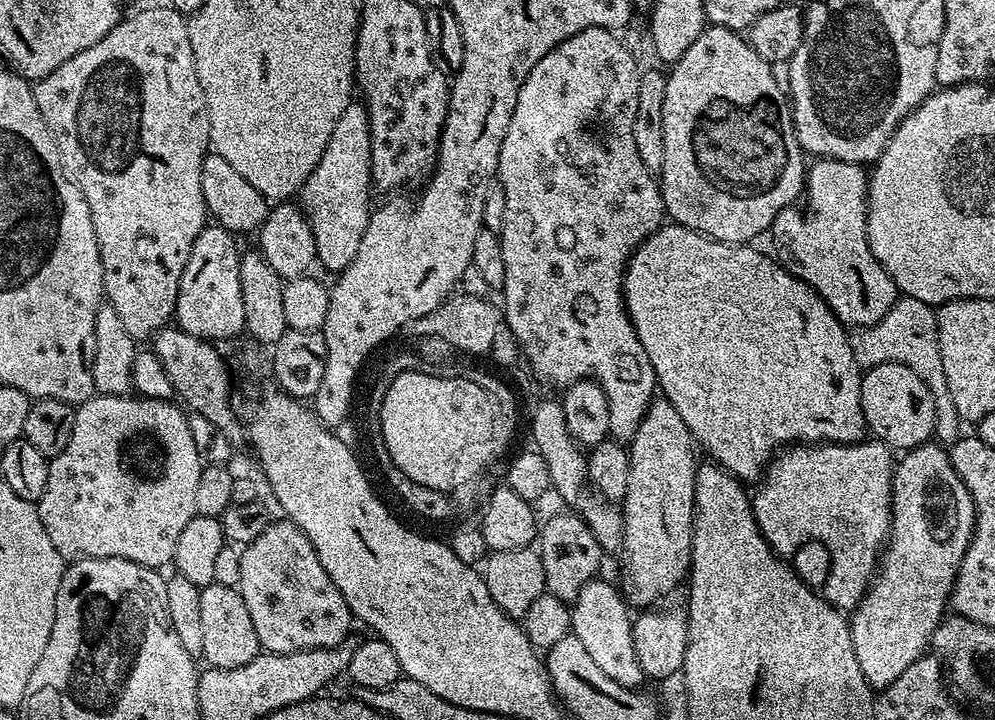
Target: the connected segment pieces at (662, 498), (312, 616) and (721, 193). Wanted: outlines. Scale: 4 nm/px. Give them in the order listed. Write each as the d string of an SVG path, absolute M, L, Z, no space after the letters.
M656 398L645 407L643 413L638 420L638 431L636 437L630 443L630 455L632 458L632 481L628 483L628 492L624 495L622 501L622 511L624 513L624 542L622 545L622 557L624 556L624 584L622 583L622 592L629 605L644 604L640 606L652 606L663 596L668 596L676 587L683 585L689 579L690 569L692 566L691 550L692 550L692 521L696 514L696 470L698 459L694 453L688 449L690 445L690 437L688 435L688 427L686 422L682 422L682 414L678 414L678 410L672 408L671 402L663 398Z
M287 519L269 523L258 538L243 545L239 553L241 562L241 578L238 591L246 602L246 610L250 610L250 622L254 622L254 630L258 634L258 642L265 652L301 652L307 648L333 648L336 644L345 643L349 639L348 631L354 625L352 611L346 606L338 586L326 574L322 562L318 562L318 554L302 534L302 530Z
M705 27L702 35L694 42L694 46L690 46L690 50L686 50L686 54L682 54L682 58L675 61L671 68L672 72L667 73L666 102L664 103L666 158L658 173L660 193L664 196L665 213L683 228L692 228L706 237L720 240L723 244L747 245L755 241L752 240L755 236L760 236L763 232L765 235L771 229L776 215L783 208L795 205L796 195L799 192L801 195L806 188L806 163L804 164L804 156L800 153L800 140L796 137L798 125L794 119L794 108L790 103L789 93L776 81L770 61L753 50L752 45L739 31L730 28Z

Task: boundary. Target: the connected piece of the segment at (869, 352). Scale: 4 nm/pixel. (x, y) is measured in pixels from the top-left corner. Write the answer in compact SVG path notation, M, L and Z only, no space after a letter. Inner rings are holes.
M901 295L896 305L886 314L886 318L882 318L882 322L869 328L855 329L850 339L854 358L860 363L861 369L867 370L879 364L904 364L910 370L914 370L914 374L918 374L922 382L926 382L936 403L935 439L941 445L951 446L961 439L962 421L954 406L954 398L950 398L950 390L946 386L946 374L942 370L936 314L937 309L933 305L918 298Z

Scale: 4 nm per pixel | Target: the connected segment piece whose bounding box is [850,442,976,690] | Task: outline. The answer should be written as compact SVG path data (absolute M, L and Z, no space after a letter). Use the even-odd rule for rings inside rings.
M939 443L919 444L901 456L904 457L895 461L892 474L892 531L878 561L878 571L850 616L854 654L866 682L874 690L890 686L906 666L925 655L932 635L945 619L944 607L949 607L956 575L976 528L976 504L970 490L966 490L966 482L954 470L951 455Z

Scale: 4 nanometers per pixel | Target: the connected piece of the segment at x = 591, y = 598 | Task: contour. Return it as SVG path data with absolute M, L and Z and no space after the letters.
M597 578L584 587L582 594L571 605L572 631L571 635L586 646L590 658L608 675L614 678L620 686L639 689L640 683L645 683L646 677L642 666L638 666L638 654L634 654L634 634L632 633L633 613L622 595L621 589L607 584L603 578Z

